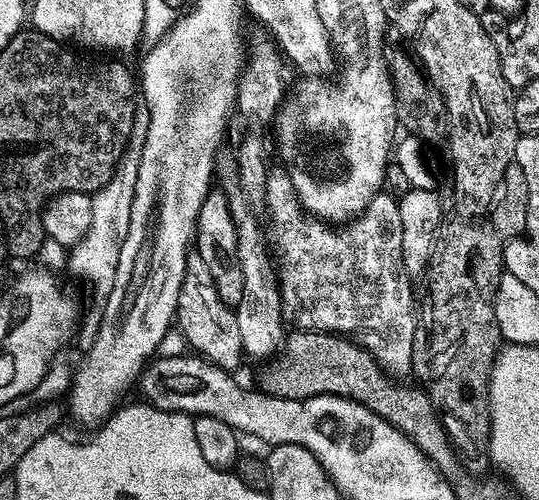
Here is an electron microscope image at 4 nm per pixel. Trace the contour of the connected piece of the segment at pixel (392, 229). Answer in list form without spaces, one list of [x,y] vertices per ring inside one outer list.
[[[275,168],[268,176],[267,211],[275,222],[275,236],[283,253],[281,293],[284,315],[290,321],[292,318],[300,330],[322,330],[328,334],[344,335],[368,350],[384,370],[397,376],[410,375],[417,298],[411,295],[412,279],[403,271],[398,201],[390,193],[380,192],[362,211],[344,221],[344,226],[330,226],[330,221],[312,213],[304,205],[290,173],[286,169]]]

